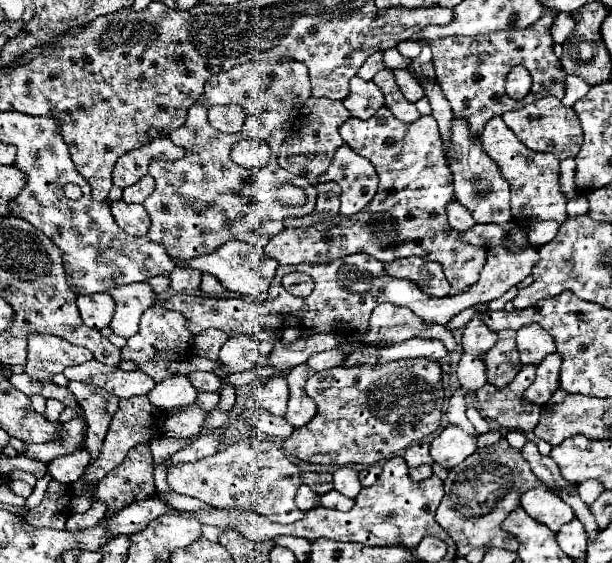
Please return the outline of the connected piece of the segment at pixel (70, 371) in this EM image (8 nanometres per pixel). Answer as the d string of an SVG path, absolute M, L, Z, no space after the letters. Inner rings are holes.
M91 359L89 363L83 363L83 365L67 367L67 379L97 385L97 387L117 395L119 399L147 395L155 387L155 381L143 371L121 371L119 367L101 365L95 359Z

